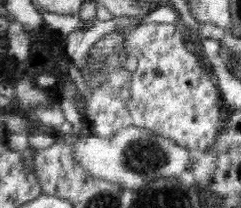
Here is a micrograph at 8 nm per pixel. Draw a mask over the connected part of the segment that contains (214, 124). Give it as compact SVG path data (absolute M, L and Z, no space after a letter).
M156 22L140 23L135 27L128 27L126 33L114 30L94 42L87 54L89 54L90 60L94 60L98 64L98 68L104 68L104 60L110 54L120 54L122 50L126 50L129 55L136 56L138 66L132 72L128 88L126 88L128 98L124 98L124 96L120 96L120 98L118 96L104 96L104 94L108 94L106 90L102 90L106 80L96 76L94 72L88 72L83 76L84 82L86 82L86 90L84 90L82 98L79 96L78 109L81 110L85 118L88 118L90 126L92 126L90 134L100 138L112 138L121 129L139 127L168 137L168 139L186 147L194 154L206 151L224 128L222 114L220 114L223 106L222 96L210 69L203 61L198 60L192 52L188 51L185 44L182 33L177 29L175 23Z

